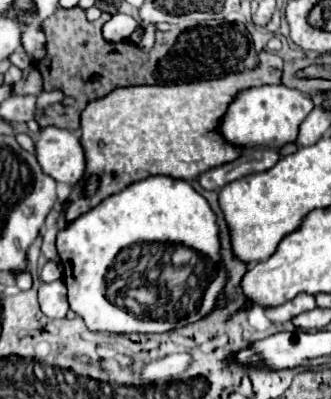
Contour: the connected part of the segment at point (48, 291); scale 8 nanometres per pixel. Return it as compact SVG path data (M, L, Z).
M62 281L42 283L38 289L38 301L44 315L62 319L68 313L68 299L66 299L66 285Z

